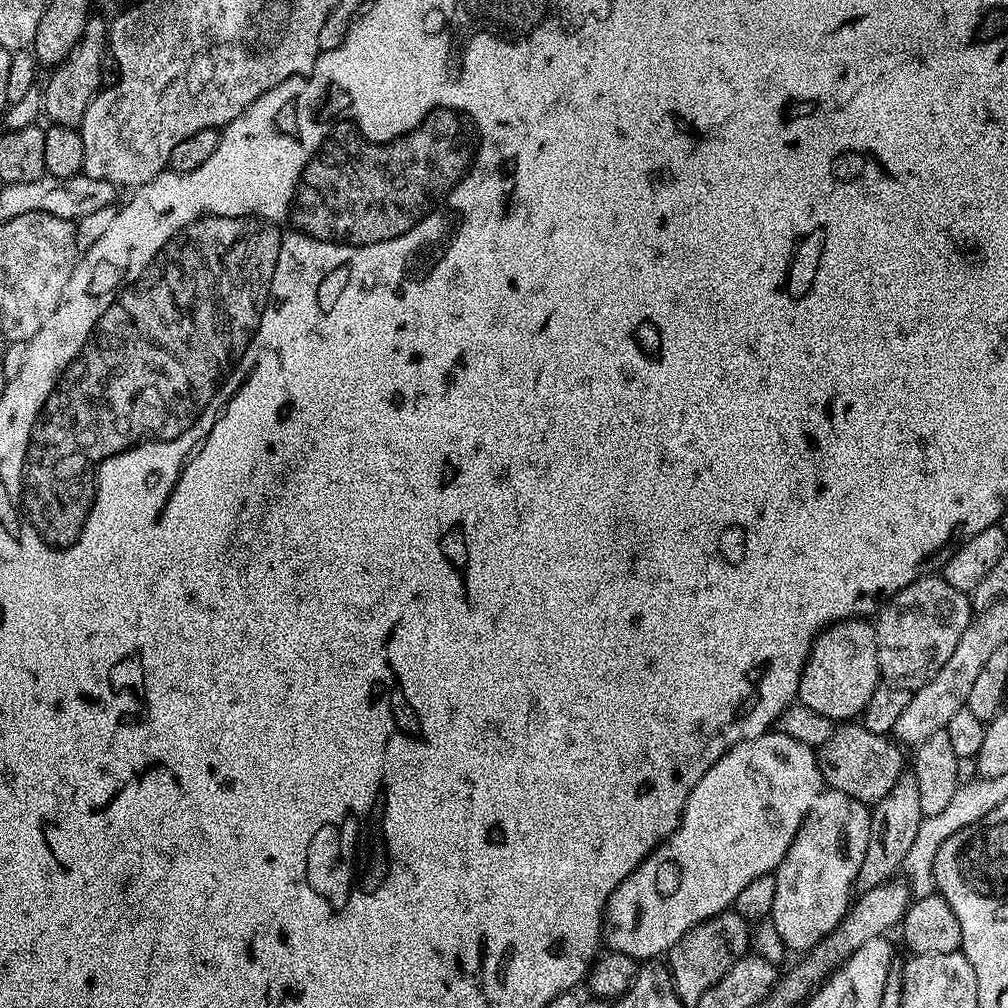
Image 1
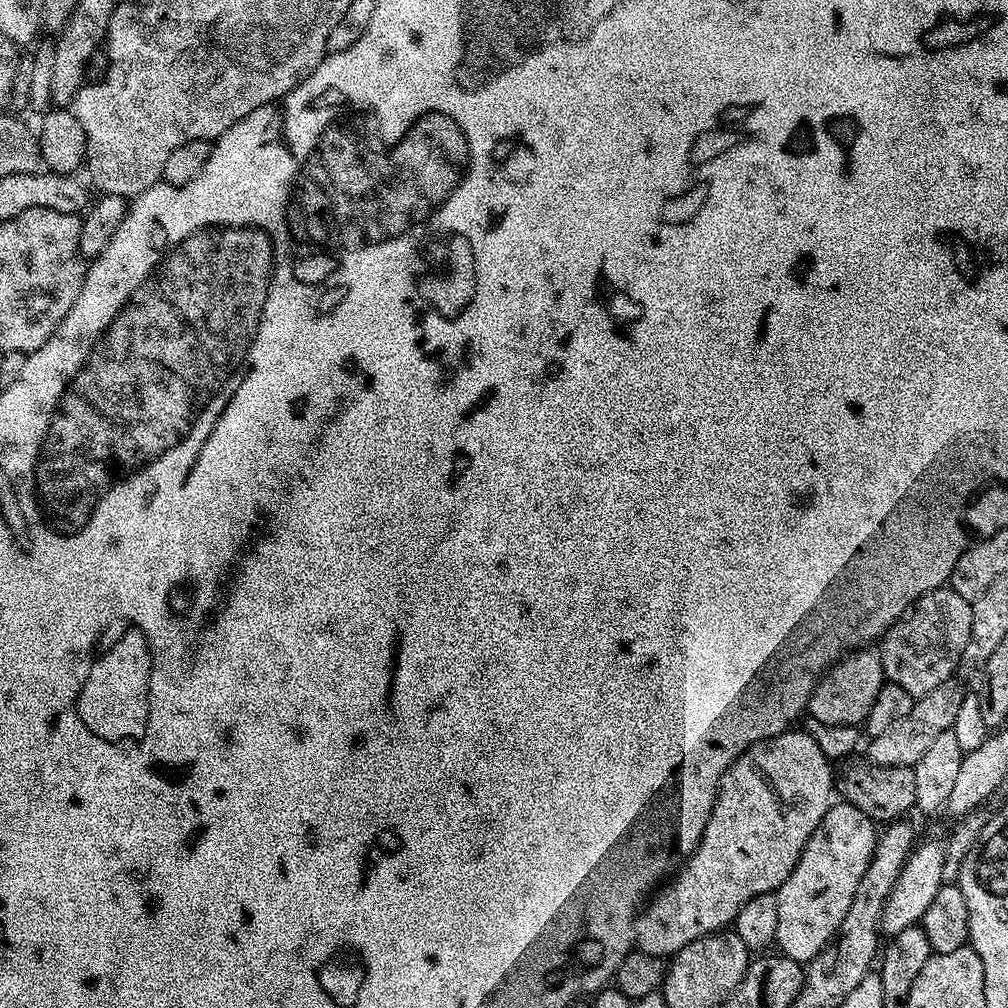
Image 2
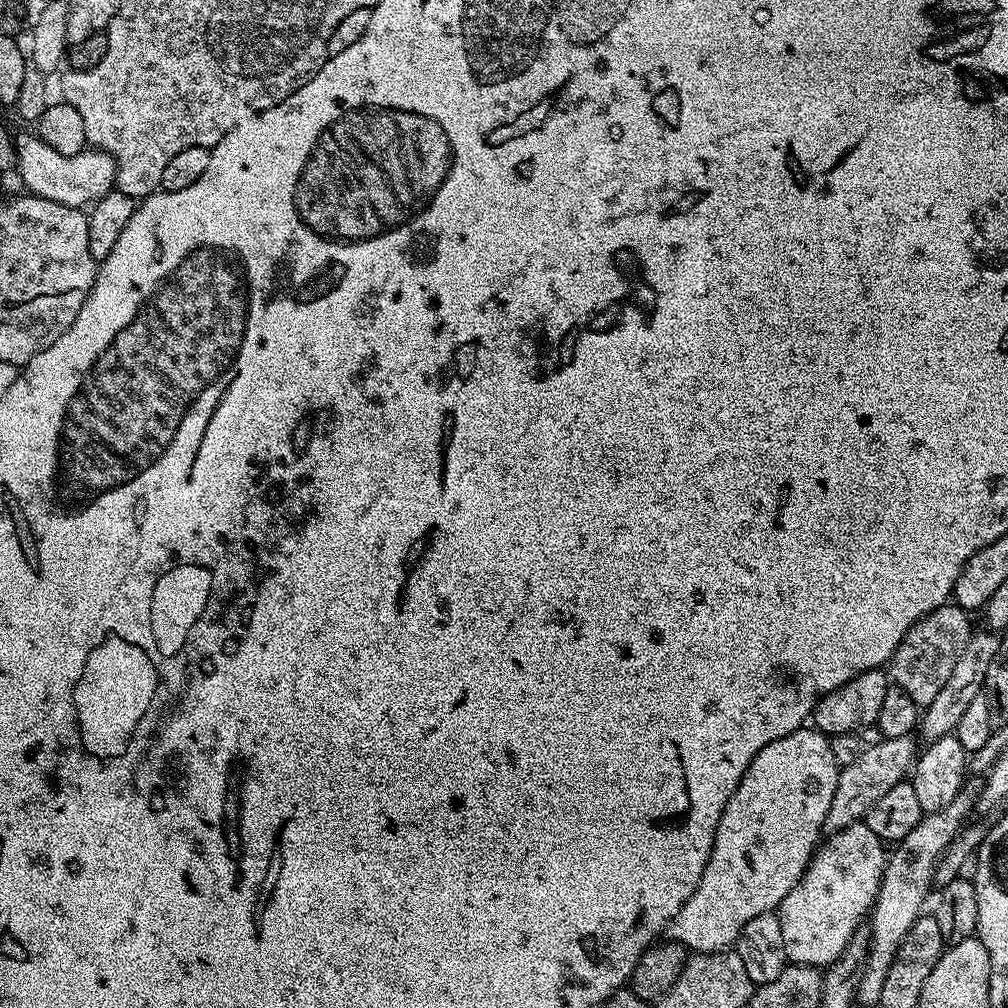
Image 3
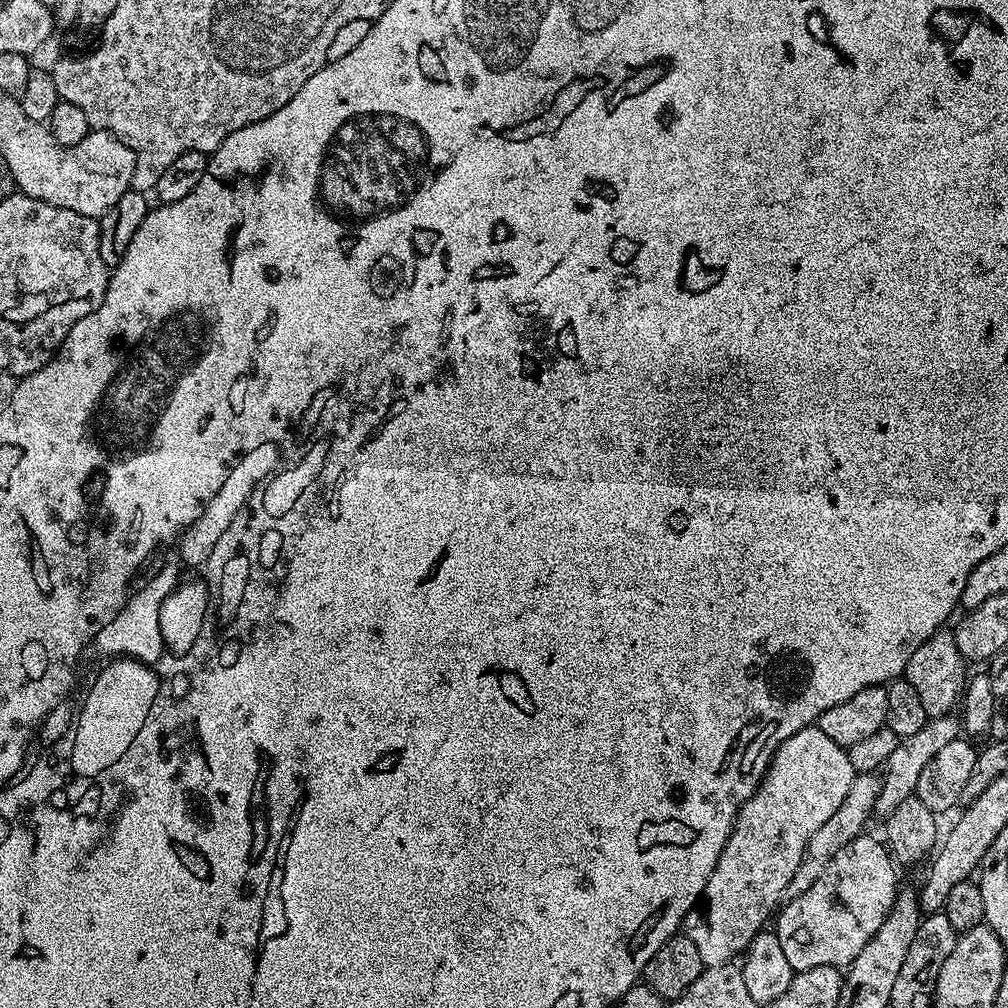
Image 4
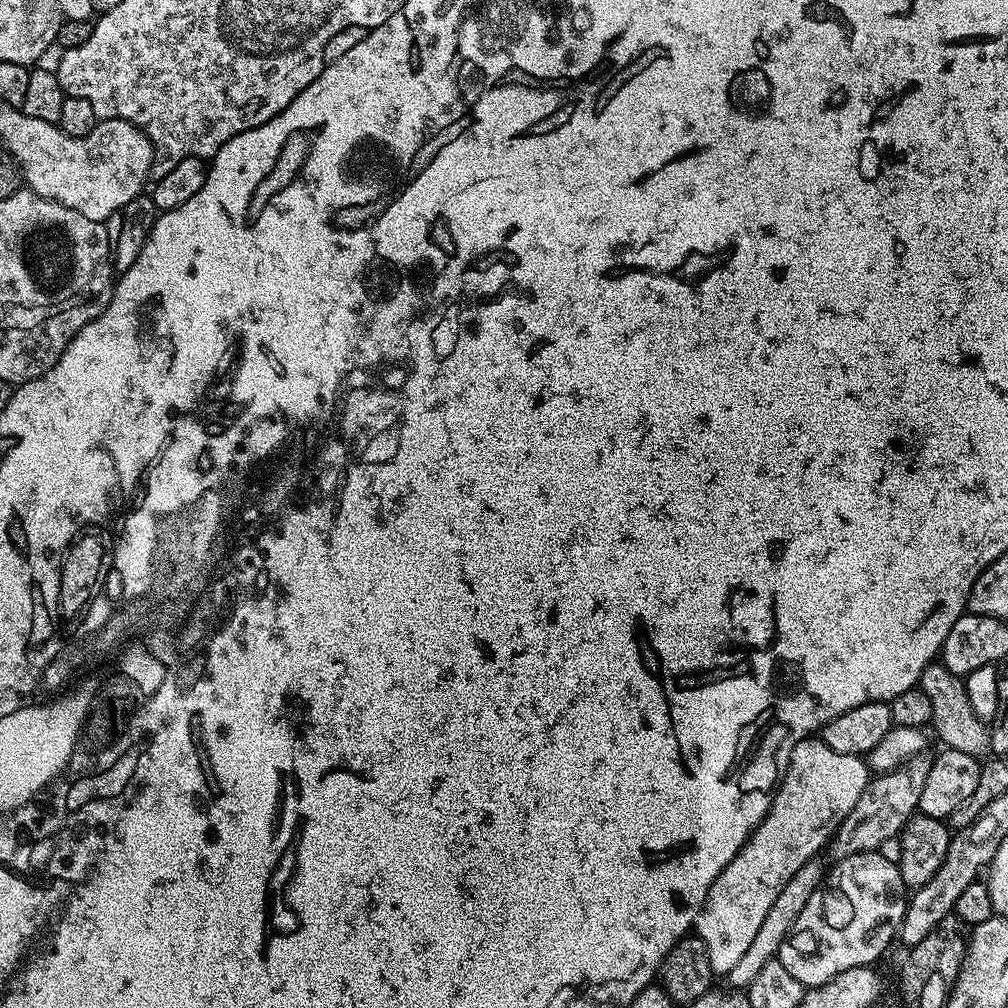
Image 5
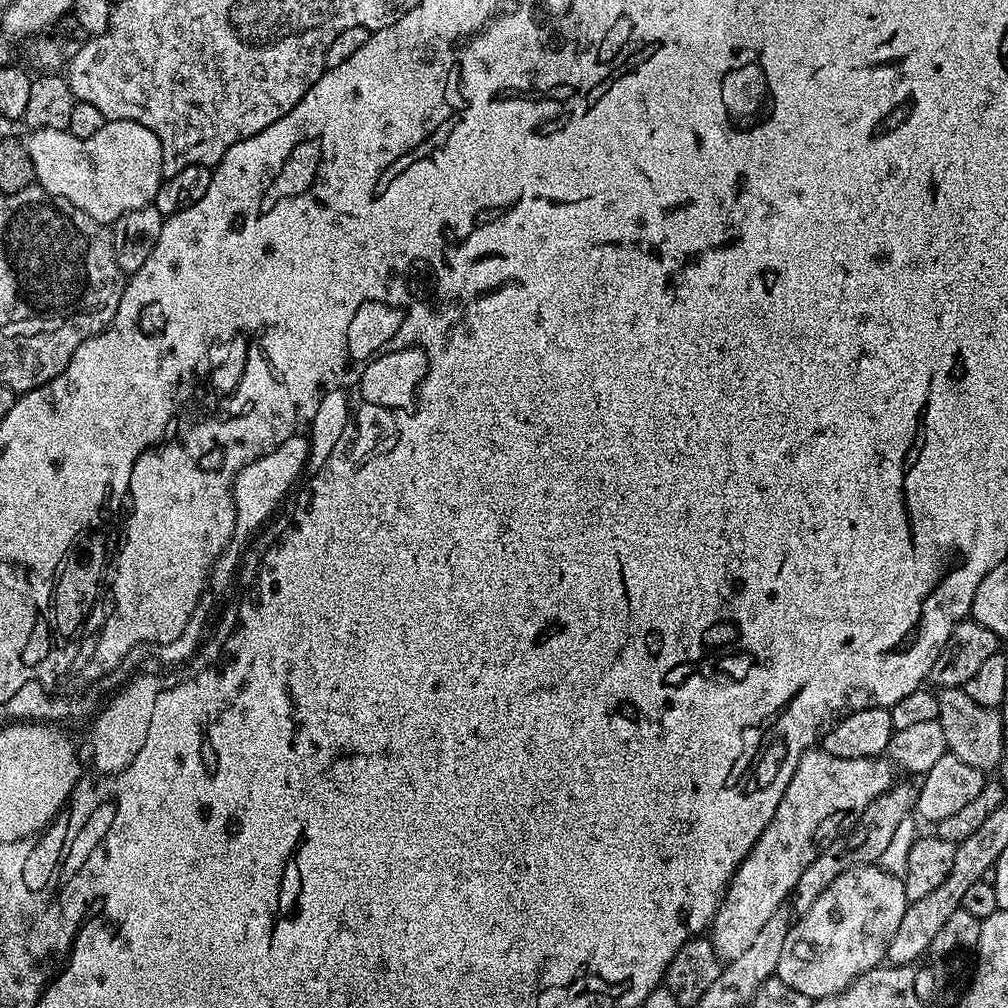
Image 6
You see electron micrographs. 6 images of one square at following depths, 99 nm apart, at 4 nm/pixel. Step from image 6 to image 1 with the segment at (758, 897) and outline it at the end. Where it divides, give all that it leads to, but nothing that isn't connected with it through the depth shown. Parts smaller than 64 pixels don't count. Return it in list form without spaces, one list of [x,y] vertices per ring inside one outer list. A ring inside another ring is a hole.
[[[769,730],[758,738],[743,740],[730,750],[726,750],[726,754],[722,754],[722,758],[718,758],[718,762],[714,762],[714,766],[710,770],[706,770],[706,774],[702,774],[702,778],[698,778],[698,786],[694,786],[694,790],[690,790],[690,798],[686,802],[680,825],[674,830],[674,834],[670,834],[664,843],[652,849],[648,857],[619,884],[614,890],[614,894],[610,894],[608,905],[604,908],[603,943],[611,951],[626,954],[637,962],[652,962],[668,953],[694,926],[698,926],[704,920],[709,920],[711,916],[717,916],[720,912],[729,911],[735,905],[741,890],[750,882],[754,882],[754,878],[771,876],[775,873],[786,850],[790,850],[790,842],[794,842],[806,814],[810,814],[810,806],[814,806],[814,802],[818,802],[824,787],[824,776],[820,773],[817,753],[810,746],[781,732]]]

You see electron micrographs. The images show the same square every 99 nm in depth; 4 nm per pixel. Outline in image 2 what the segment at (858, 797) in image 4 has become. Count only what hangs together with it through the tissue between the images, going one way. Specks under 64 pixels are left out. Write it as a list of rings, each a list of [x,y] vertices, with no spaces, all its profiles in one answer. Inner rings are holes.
[[[955,679],[947,680],[942,686],[930,690],[930,694],[913,699],[910,714],[900,719],[886,734],[878,734],[867,741],[868,756],[871,763],[879,768],[890,766],[906,766],[911,768],[926,754],[932,743],[938,739],[938,734],[952,731],[954,717],[958,715],[958,706],[962,706],[966,692],[956,685]]]

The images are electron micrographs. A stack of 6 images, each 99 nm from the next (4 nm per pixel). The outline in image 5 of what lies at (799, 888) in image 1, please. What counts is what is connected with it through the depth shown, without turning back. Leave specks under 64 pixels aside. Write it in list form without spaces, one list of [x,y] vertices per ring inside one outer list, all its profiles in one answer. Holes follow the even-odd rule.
[[[879,850],[874,852],[859,852],[858,854],[850,854],[849,856],[839,857],[835,861],[833,868],[829,867],[826,872],[826,878],[821,880],[820,886],[814,890],[814,894],[810,898],[810,902],[806,902],[806,906],[802,906],[802,914],[798,914],[798,918],[794,922],[794,926],[790,930],[790,934],[782,942],[778,953],[778,959],[782,962],[782,966],[786,966],[786,970],[790,970],[790,974],[794,974],[794,978],[798,978],[798,982],[802,982],[805,989],[819,988],[831,977],[842,974],[842,970],[850,970],[851,968],[863,968],[865,966],[875,965],[876,959],[891,946],[892,940],[897,939],[900,923],[908,909],[910,899],[910,889],[902,882],[902,874],[900,873],[899,863],[884,858]]]

